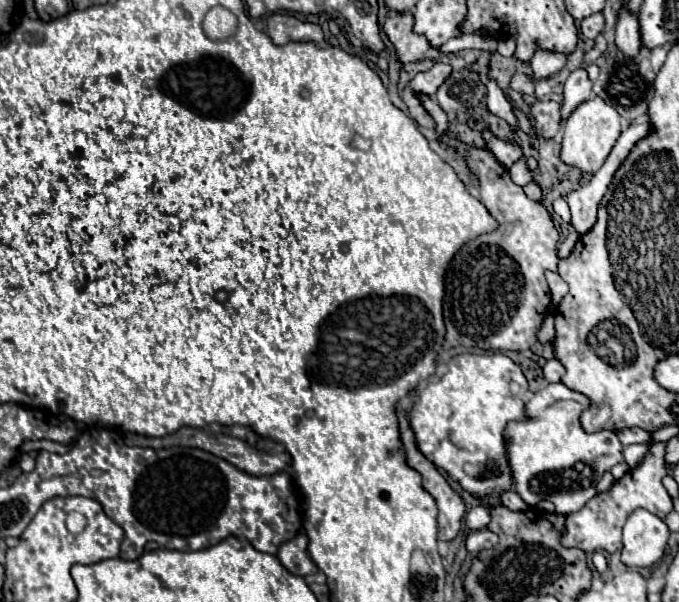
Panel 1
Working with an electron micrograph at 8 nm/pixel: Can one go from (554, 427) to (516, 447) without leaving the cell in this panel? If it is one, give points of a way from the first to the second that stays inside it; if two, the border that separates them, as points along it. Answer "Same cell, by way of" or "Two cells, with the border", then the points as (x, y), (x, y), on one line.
Same cell, by way of (539, 448)

